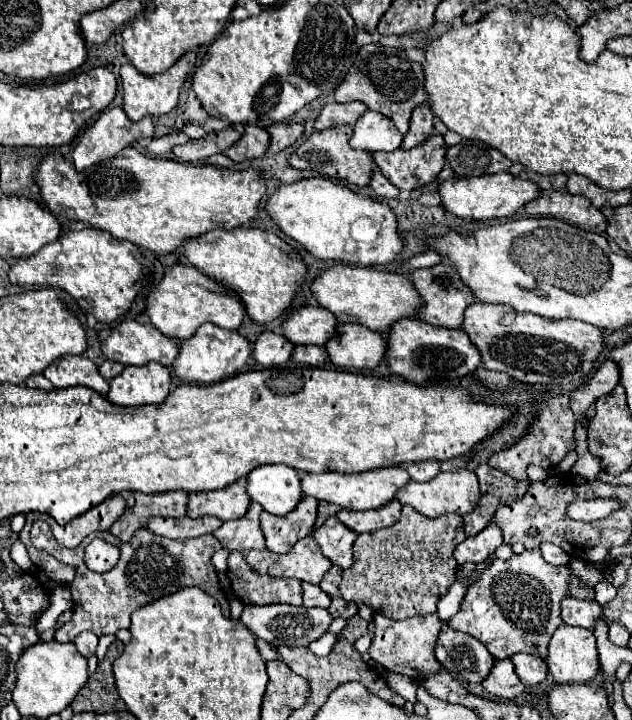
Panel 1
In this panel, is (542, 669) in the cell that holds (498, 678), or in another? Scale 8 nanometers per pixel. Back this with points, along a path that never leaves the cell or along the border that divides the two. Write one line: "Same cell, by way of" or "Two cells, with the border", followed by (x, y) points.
Two cells, with the border (511, 658), (511, 661), (515, 666), (515, 671), (517, 672), (517, 675), (523, 680), (523, 683), (526, 683), (528, 686)

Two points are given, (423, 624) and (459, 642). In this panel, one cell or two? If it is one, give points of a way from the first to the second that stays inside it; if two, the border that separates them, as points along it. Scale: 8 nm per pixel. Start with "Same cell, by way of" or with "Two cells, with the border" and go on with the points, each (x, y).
Two cells, with the border (444, 670), (444, 667), (441, 665), (441, 663), (437, 661), (435, 655), (435, 645), (445, 625)

